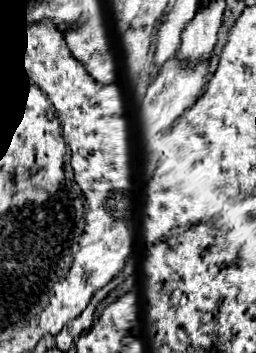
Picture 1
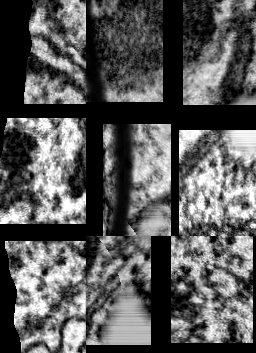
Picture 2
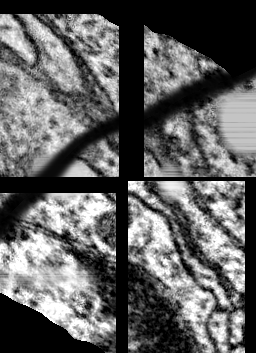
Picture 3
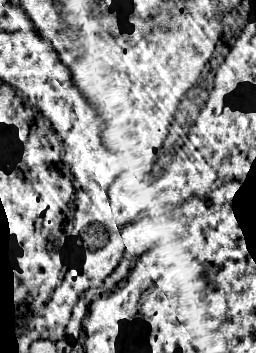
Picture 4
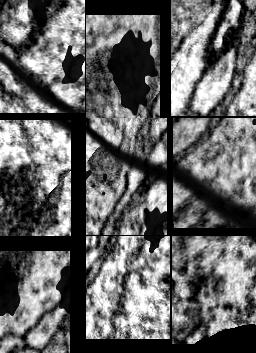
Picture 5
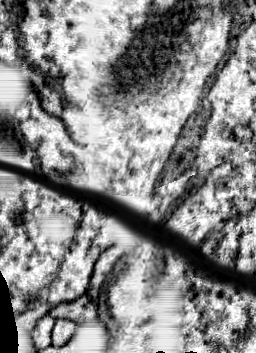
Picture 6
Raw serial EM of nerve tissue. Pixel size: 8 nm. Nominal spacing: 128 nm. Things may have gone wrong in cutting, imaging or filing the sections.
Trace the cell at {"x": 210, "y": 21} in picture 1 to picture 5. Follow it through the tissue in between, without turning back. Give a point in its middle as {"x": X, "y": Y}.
{"x": 216, "y": 83}

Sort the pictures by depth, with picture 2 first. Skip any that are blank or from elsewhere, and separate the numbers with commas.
2, 6, 4, 3, 1, 5

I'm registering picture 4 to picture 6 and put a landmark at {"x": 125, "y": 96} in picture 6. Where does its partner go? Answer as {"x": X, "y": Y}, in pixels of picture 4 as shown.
{"x": 137, "y": 63}

